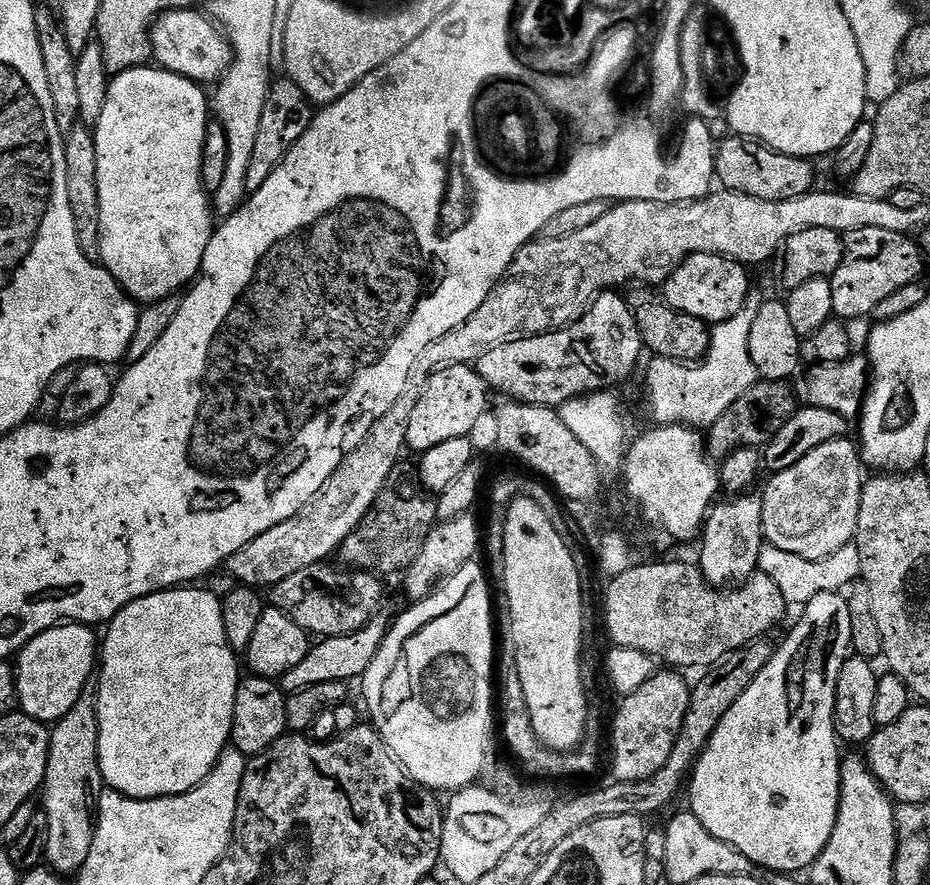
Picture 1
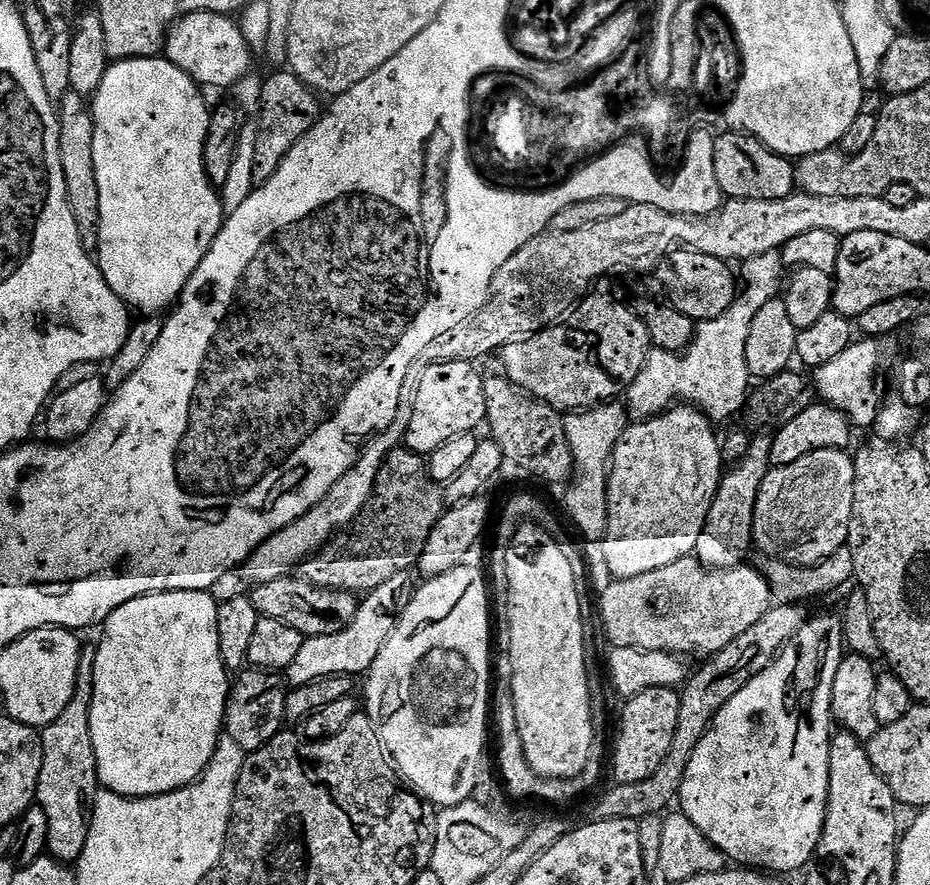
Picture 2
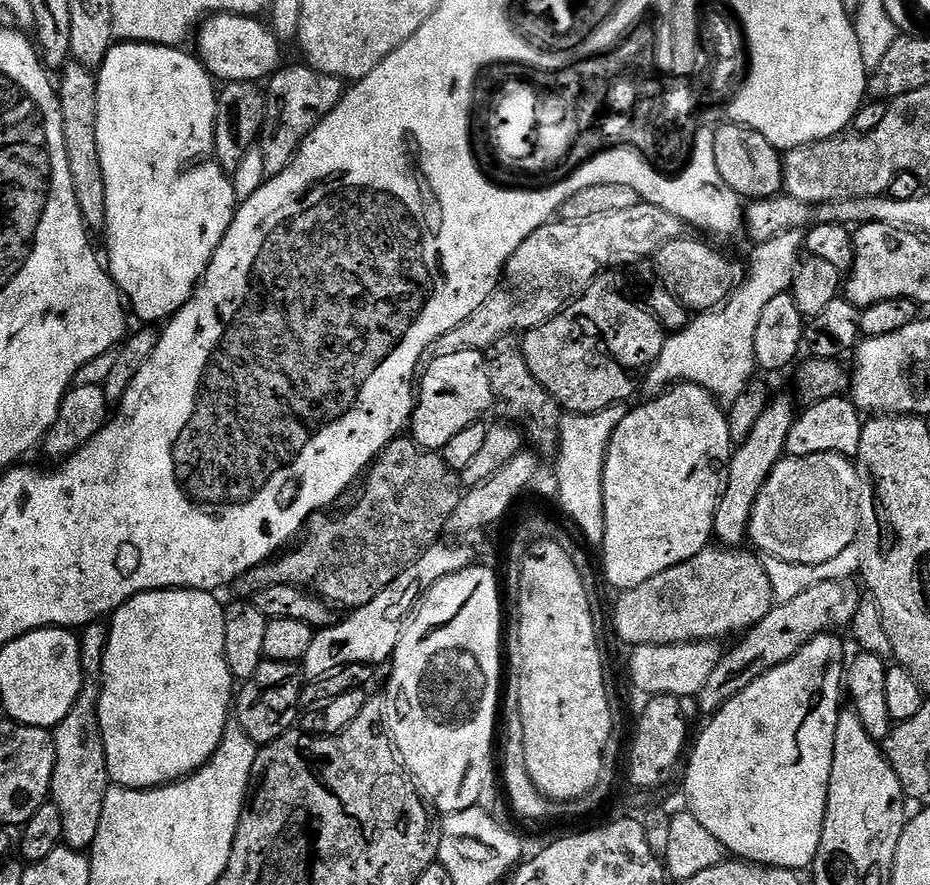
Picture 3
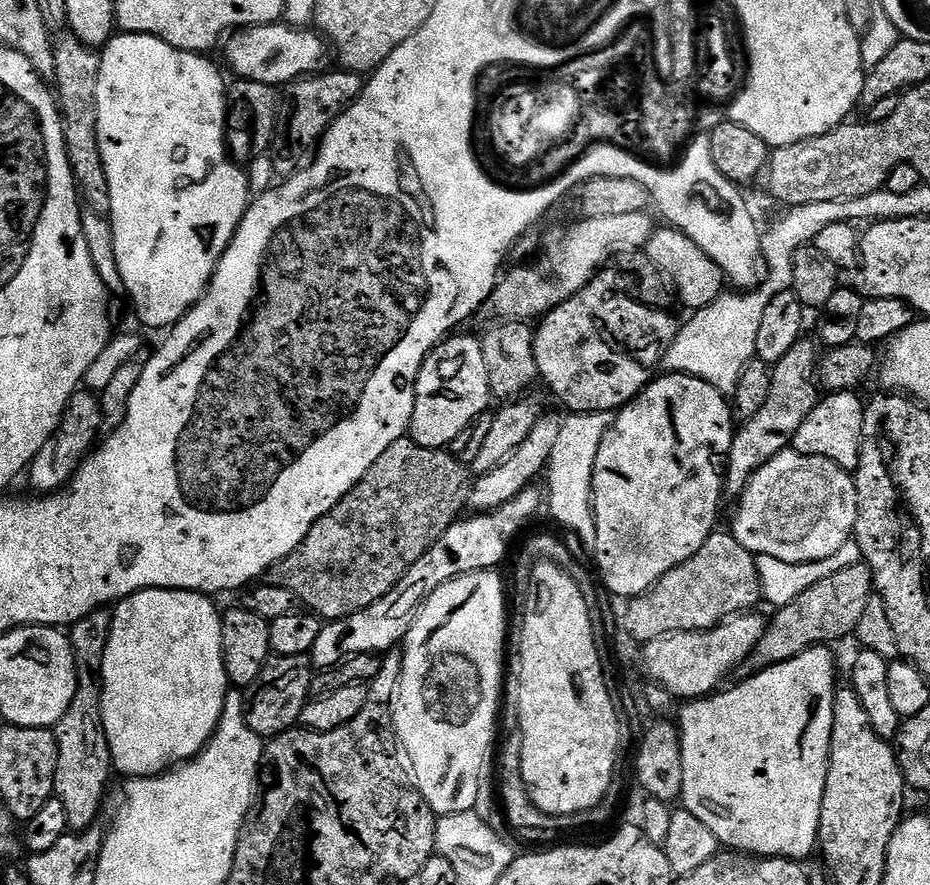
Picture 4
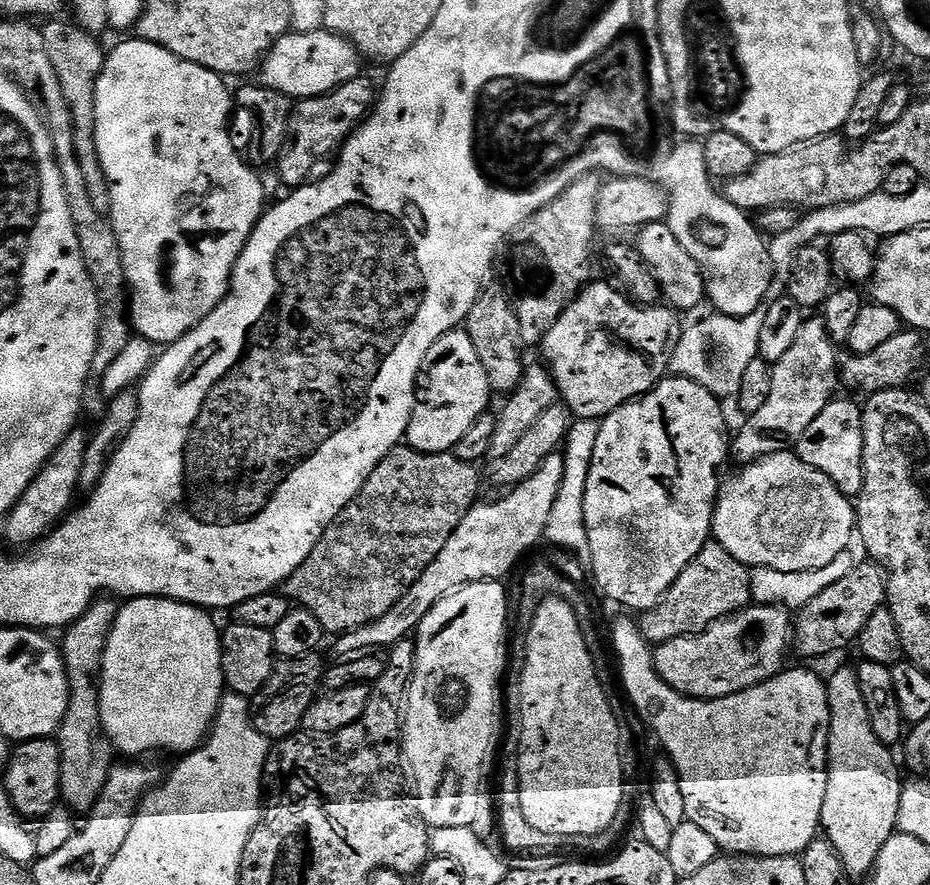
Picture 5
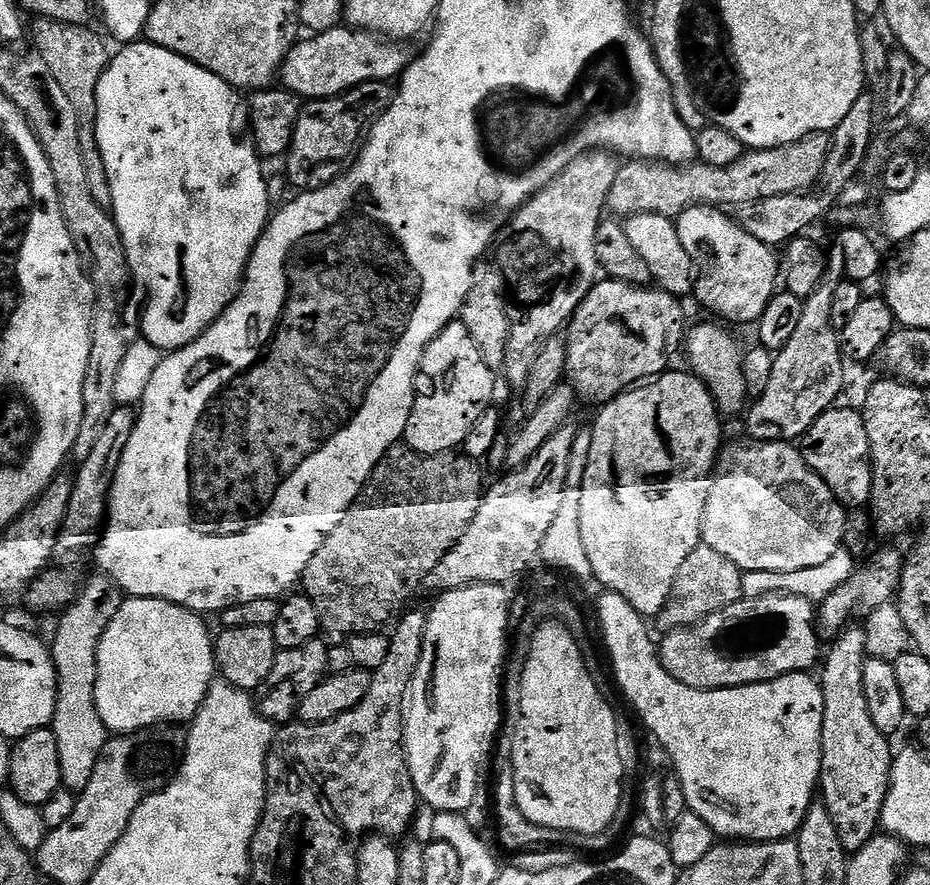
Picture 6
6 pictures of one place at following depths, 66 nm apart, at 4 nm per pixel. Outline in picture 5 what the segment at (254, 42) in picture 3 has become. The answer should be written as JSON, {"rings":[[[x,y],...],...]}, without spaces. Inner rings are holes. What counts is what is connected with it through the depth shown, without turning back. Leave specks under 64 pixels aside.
{"rings":[[[292,30],[287,36],[278,38],[272,51],[264,57],[258,69],[258,80],[263,87],[281,92],[293,101],[305,100],[325,96],[326,93],[341,88],[346,82],[357,79],[361,75],[360,64],[362,65],[362,57],[349,40],[343,40],[327,30]]]}

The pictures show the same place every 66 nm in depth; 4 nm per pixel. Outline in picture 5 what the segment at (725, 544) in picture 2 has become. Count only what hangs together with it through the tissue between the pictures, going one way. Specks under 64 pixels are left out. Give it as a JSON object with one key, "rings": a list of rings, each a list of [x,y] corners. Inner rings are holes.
{"rings":[[[805,319],[802,330],[798,330],[798,338],[794,338],[794,346],[786,350],[783,358],[771,365],[770,396],[762,410],[749,415],[741,426],[740,433],[734,436],[730,444],[730,452],[736,456],[737,465],[747,466],[761,460],[763,456],[773,456],[776,452],[787,452],[806,434],[810,422],[826,410],[826,406],[834,398],[832,392],[841,383],[836,360],[837,345],[833,344],[823,319]]]}

